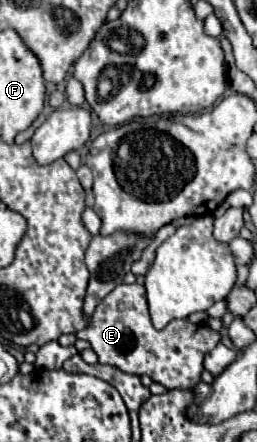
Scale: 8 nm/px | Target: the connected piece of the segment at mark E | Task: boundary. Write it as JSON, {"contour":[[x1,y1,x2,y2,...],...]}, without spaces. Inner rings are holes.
{"contour":[[139,283,117,285,93,313,93,321,87,329,77,333,79,339,87,339,101,363,113,365,125,373,149,375,155,383,167,389,191,389,201,379,203,357,207,349,219,343,219,333,207,325,193,325,187,319,175,319,163,329,155,329,147,311,145,287]]}

